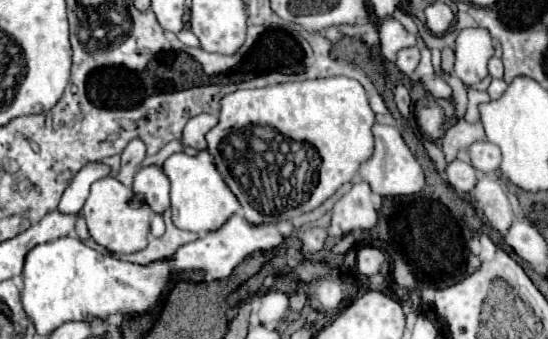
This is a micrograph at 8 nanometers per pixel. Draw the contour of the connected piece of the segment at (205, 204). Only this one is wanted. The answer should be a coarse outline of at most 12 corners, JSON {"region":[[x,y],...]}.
{"region":[[207,150],[165,160],[177,228],[219,230],[241,206]]}

